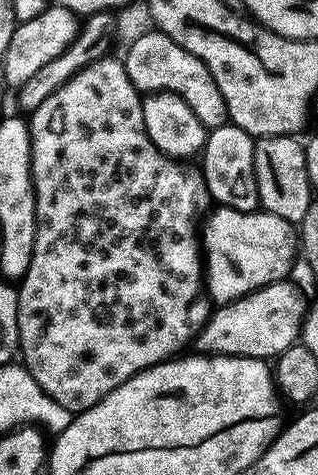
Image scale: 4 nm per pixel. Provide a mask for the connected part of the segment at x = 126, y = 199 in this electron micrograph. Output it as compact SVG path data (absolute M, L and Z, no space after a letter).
M102 56L97 61L92 62L90 66L85 66L76 74L71 76L71 80L67 80L67 84L63 84L55 92L51 92L51 96L47 96L47 100L43 100L43 104L39 104L39 108L32 111L31 117L28 119L29 136L33 139L33 195L37 201L37 231L35 232L35 248L31 256L31 264L27 268L25 277L20 279L19 289L17 291L17 327L19 328L19 354L23 359L25 369L31 372L33 379L39 384L39 388L43 388L43 392L47 396L51 396L51 400L55 400L55 404L63 404L63 408L67 408L70 415L76 416L85 410L90 410L95 404L99 404L99 400L103 400L115 388L119 388L119 384L123 384L127 380L131 380L139 372L143 372L152 366L158 366L160 362L167 362L170 358L180 355L185 345L192 343L197 335L204 329L205 323L208 322L211 315L211 298L207 293L207 282L203 277L203 246L199 241L199 226L197 230L197 221L201 218L201 213L205 210L205 205L210 205L211 197L205 186L205 175L201 173L196 165L182 165L176 158L172 158L160 150L157 145L149 138L143 124L143 108L141 107L142 95L135 88L133 79L129 76L129 69L126 68L124 61L120 57L109 58L110 56Z

